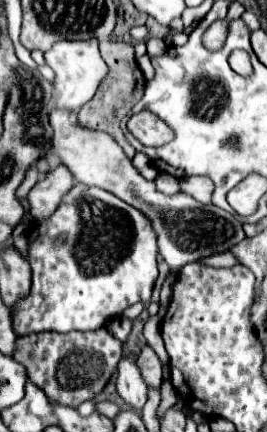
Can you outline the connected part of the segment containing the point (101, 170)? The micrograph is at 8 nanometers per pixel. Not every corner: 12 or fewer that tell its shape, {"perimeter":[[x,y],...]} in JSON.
{"perimeter":[[50,110],[52,154],[150,220],[172,270],[246,238],[184,192],[166,196],[110,134]]}

